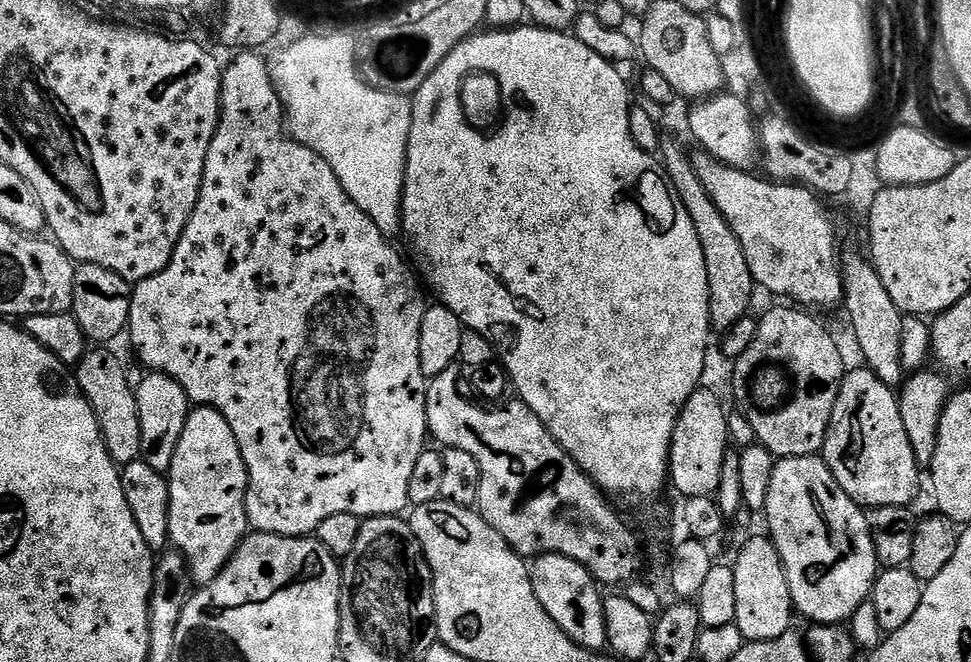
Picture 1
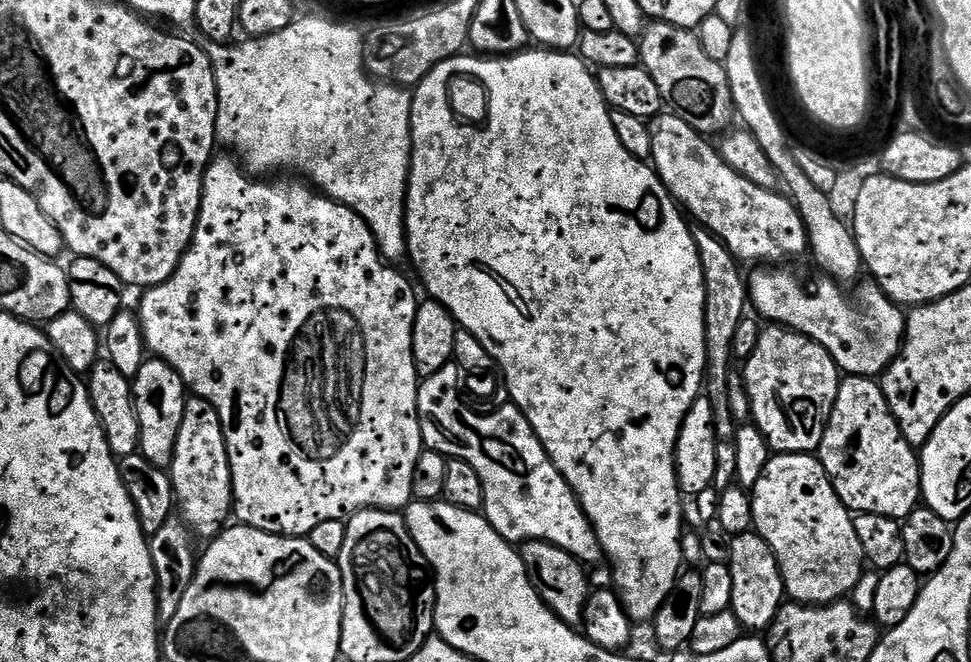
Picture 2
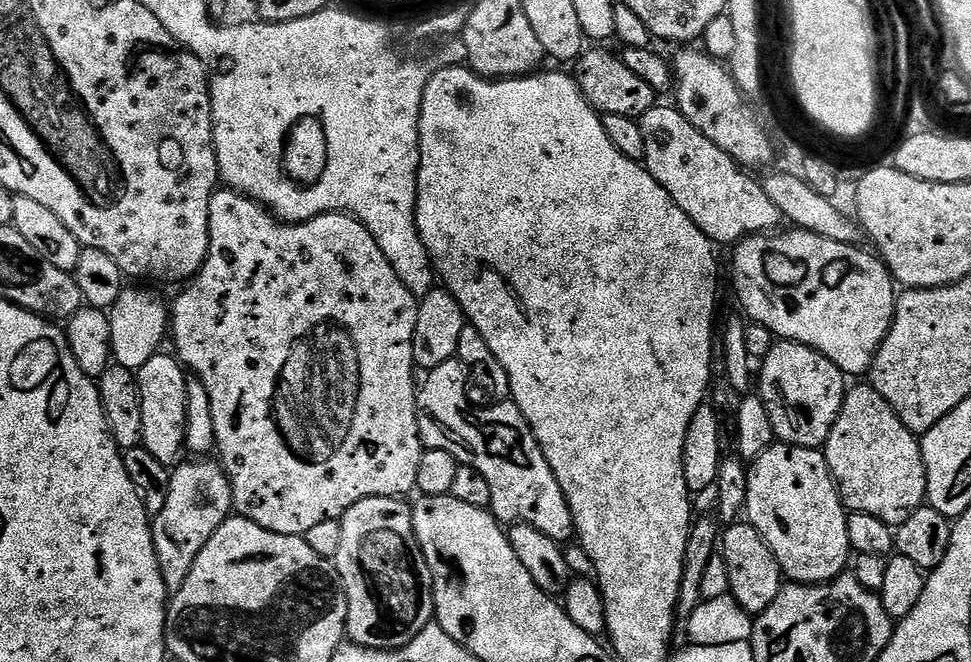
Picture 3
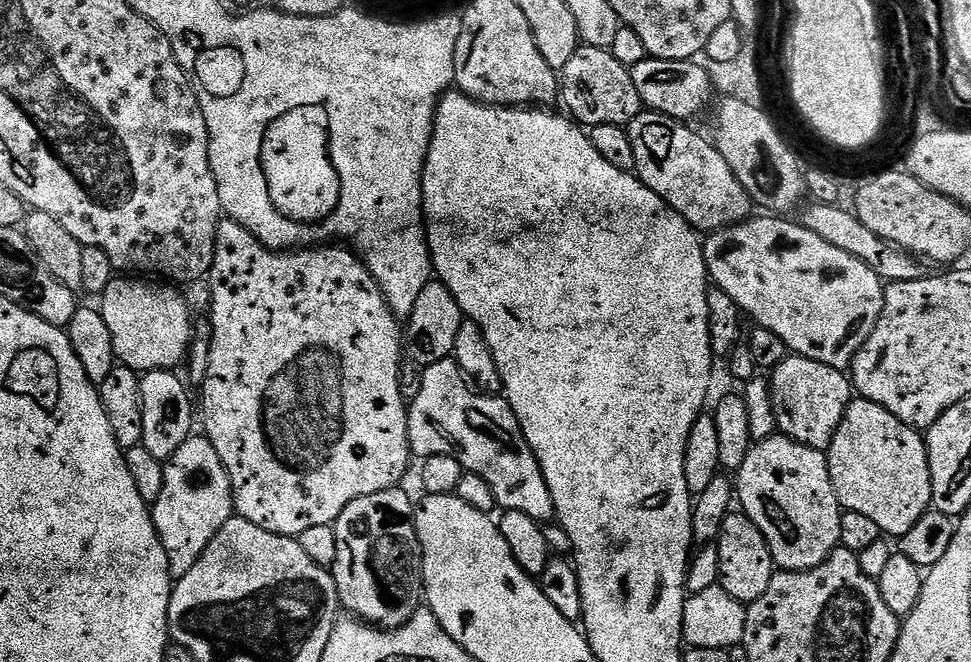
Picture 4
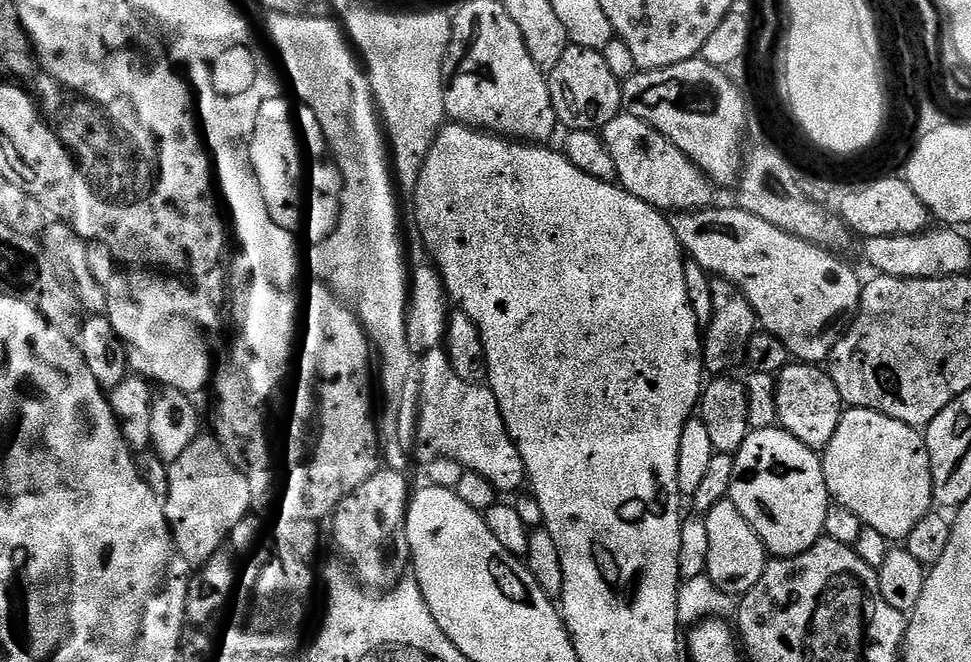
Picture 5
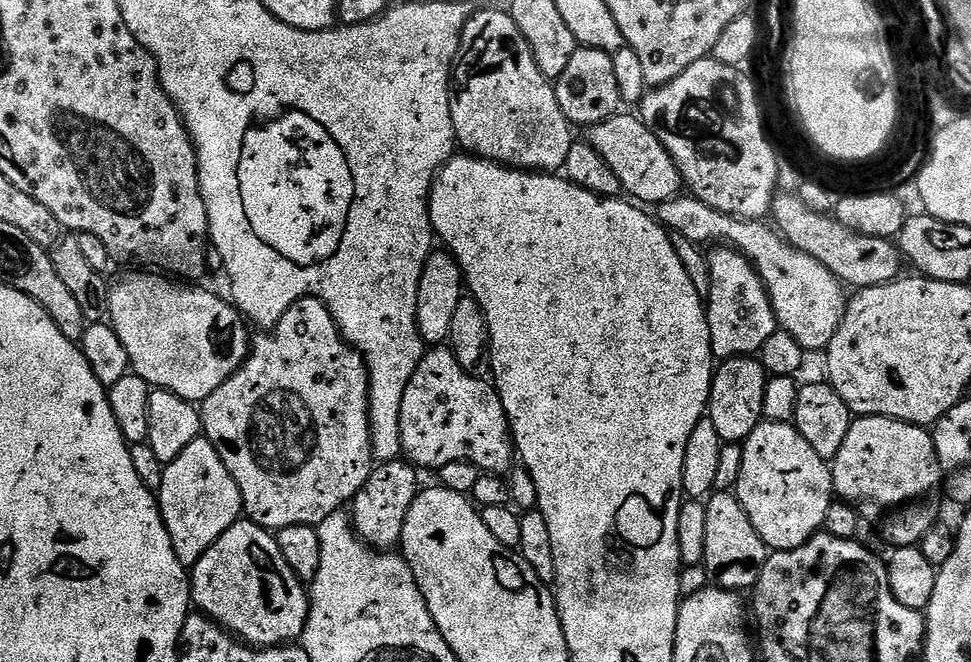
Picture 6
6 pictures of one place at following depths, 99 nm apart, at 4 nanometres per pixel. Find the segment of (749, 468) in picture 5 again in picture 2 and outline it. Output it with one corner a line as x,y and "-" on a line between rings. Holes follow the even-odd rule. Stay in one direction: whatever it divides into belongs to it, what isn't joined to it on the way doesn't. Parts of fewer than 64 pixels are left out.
785,452
771,457
762,478
751,488
752,522
757,536
768,543
780,567
784,591
797,604
835,604
843,601
866,571
862,542
854,531
853,513
838,498
826,470
815,455

